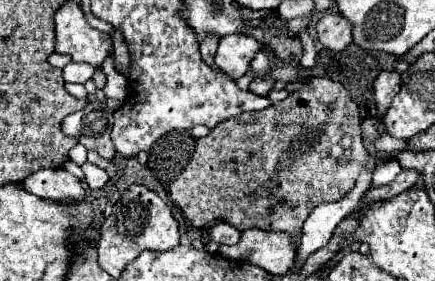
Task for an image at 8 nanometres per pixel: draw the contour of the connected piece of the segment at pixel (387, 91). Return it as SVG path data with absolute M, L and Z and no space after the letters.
M381 71L379 77L373 83L373 89L375 89L375 101L377 101L379 117L383 117L383 111L389 107L391 99L401 89L401 73L397 73L397 71Z

